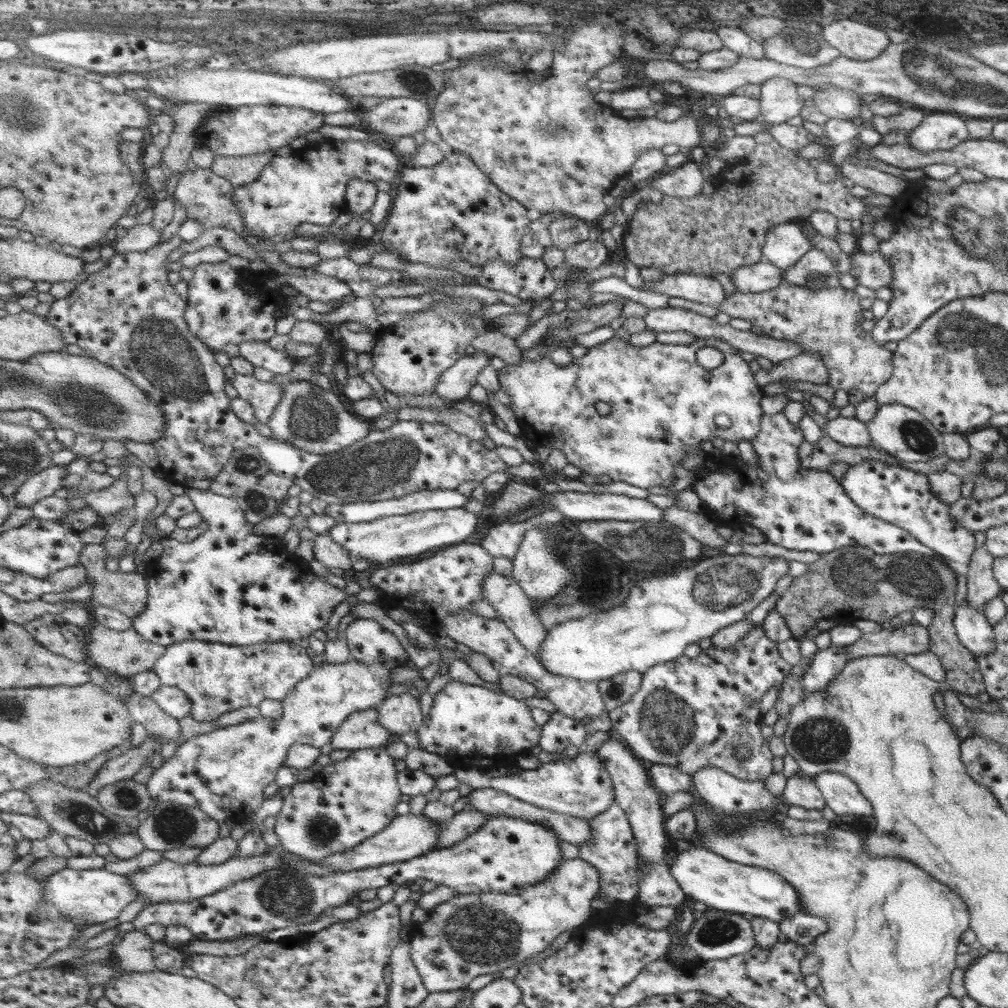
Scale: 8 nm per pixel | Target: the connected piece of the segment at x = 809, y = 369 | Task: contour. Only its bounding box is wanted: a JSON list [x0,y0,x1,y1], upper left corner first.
[754,353,829,387]

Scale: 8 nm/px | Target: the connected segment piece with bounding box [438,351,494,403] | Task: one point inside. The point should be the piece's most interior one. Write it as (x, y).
(456, 383)

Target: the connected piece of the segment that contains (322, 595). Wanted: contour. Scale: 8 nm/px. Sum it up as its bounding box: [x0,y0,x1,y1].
[134,488,348,646]

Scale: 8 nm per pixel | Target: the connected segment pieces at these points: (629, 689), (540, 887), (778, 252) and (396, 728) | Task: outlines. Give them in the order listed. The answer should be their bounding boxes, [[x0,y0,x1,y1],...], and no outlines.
[[599,670,643,712],[409,861,602,993],[762,223,811,270],[376,693,424,739]]

